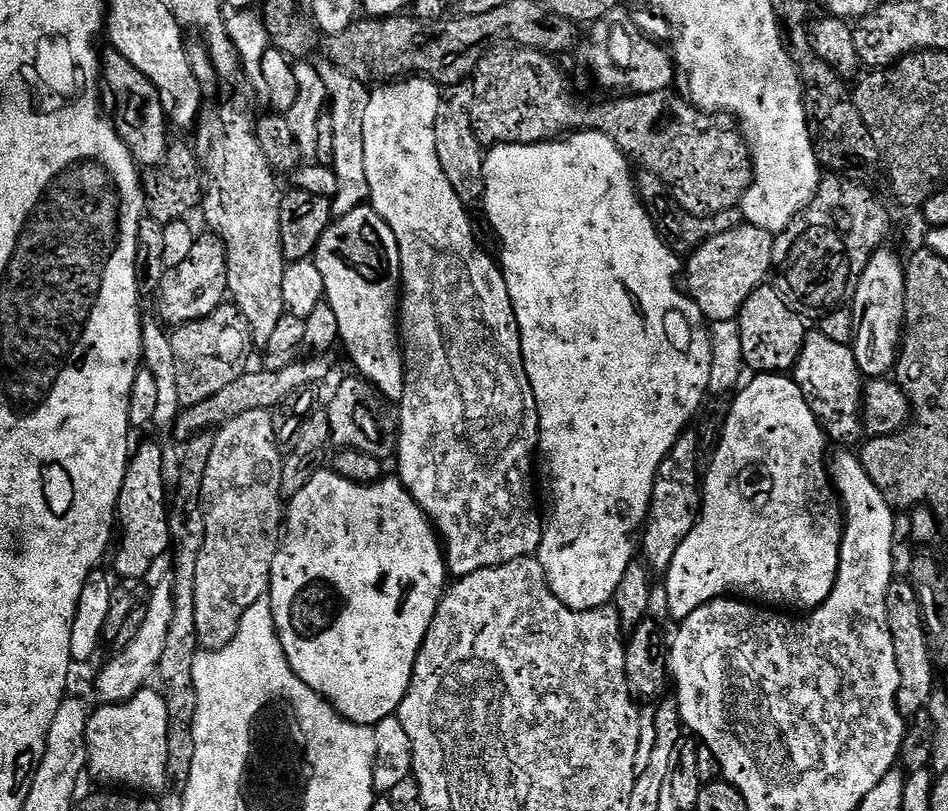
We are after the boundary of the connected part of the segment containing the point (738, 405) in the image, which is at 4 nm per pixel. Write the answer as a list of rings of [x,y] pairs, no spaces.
[[[756,374],[751,378],[753,380],[750,381],[751,379],[749,379],[735,393],[735,396],[737,396],[736,398],[734,396],[731,401],[732,409],[729,410],[729,416],[726,418],[720,445],[717,448],[717,453],[714,454],[713,465],[710,466],[709,472],[702,476],[700,516],[696,520],[696,525],[690,530],[690,534],[686,534],[682,546],[678,546],[678,554],[674,554],[674,562],[670,562],[668,571],[663,577],[663,580],[665,579],[664,596],[668,599],[668,612],[673,616],[673,621],[676,622],[685,620],[690,614],[694,614],[694,610],[698,610],[703,604],[709,604],[711,600],[731,596],[743,598],[748,602],[760,602],[760,599],[764,599],[765,602],[763,601],[763,603],[765,605],[779,606],[784,610],[792,610],[788,608],[811,610],[824,604],[826,598],[830,598],[830,594],[834,590],[834,582],[840,565],[840,543],[844,537],[844,526],[841,509],[839,507],[832,508],[834,488],[830,483],[830,468],[826,463],[829,459],[830,441],[825,436],[816,415],[810,410],[806,398],[802,398],[802,390],[796,385],[796,381],[791,375]]]

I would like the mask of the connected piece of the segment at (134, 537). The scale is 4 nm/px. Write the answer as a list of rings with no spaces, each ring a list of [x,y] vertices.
[[[144,444],[140,449],[131,453],[128,469],[124,471],[124,481],[120,487],[120,494],[116,498],[118,513],[118,544],[120,549],[116,552],[117,577],[125,580],[144,580],[147,572],[160,560],[164,551],[169,551],[170,537],[168,535],[168,509],[166,503],[166,485],[164,482],[164,448],[156,444]]]

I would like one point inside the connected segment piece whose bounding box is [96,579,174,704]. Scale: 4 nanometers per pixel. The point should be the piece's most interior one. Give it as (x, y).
(124, 676)

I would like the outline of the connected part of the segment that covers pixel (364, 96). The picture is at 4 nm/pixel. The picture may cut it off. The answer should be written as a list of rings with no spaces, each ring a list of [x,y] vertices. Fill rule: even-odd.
[[[327,58],[321,59],[321,63],[317,63],[315,67],[328,91],[327,107],[330,109],[330,120],[332,116],[332,160],[330,160],[330,167],[337,176],[337,192],[331,197],[331,212],[333,219],[340,219],[361,207],[368,200],[366,142],[362,142],[362,118],[366,118],[366,106],[370,92],[359,80],[355,80],[353,76],[331,64]]]

